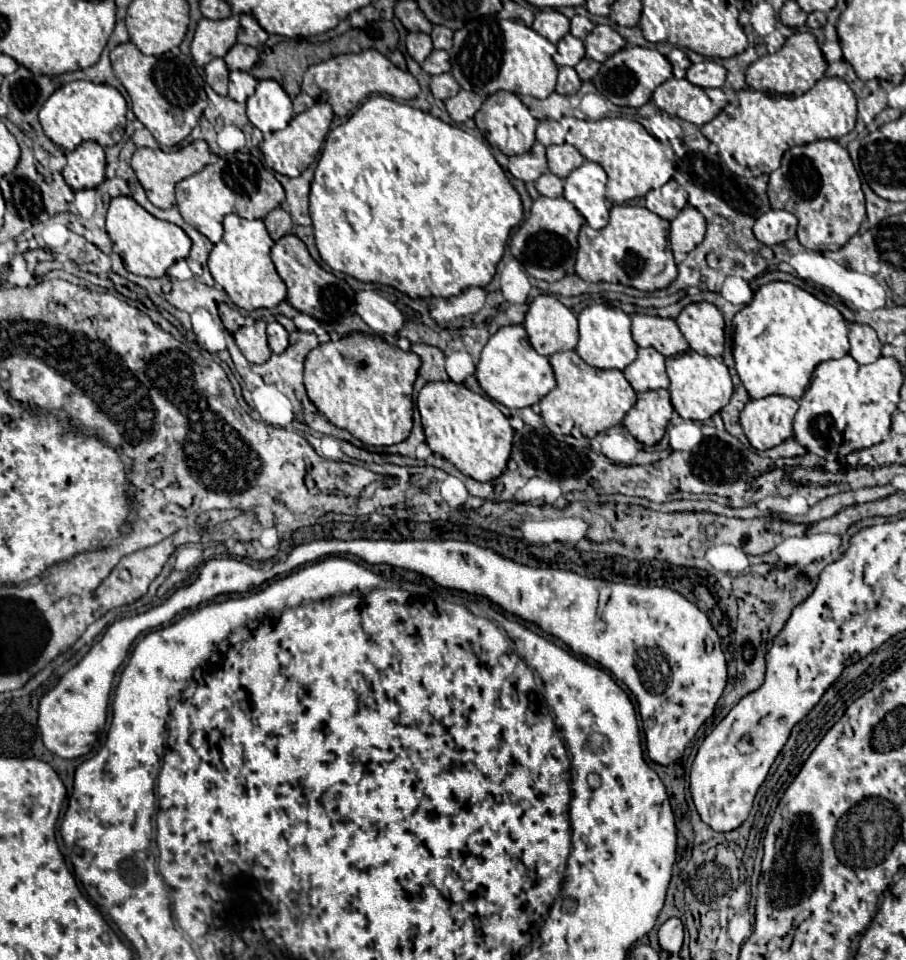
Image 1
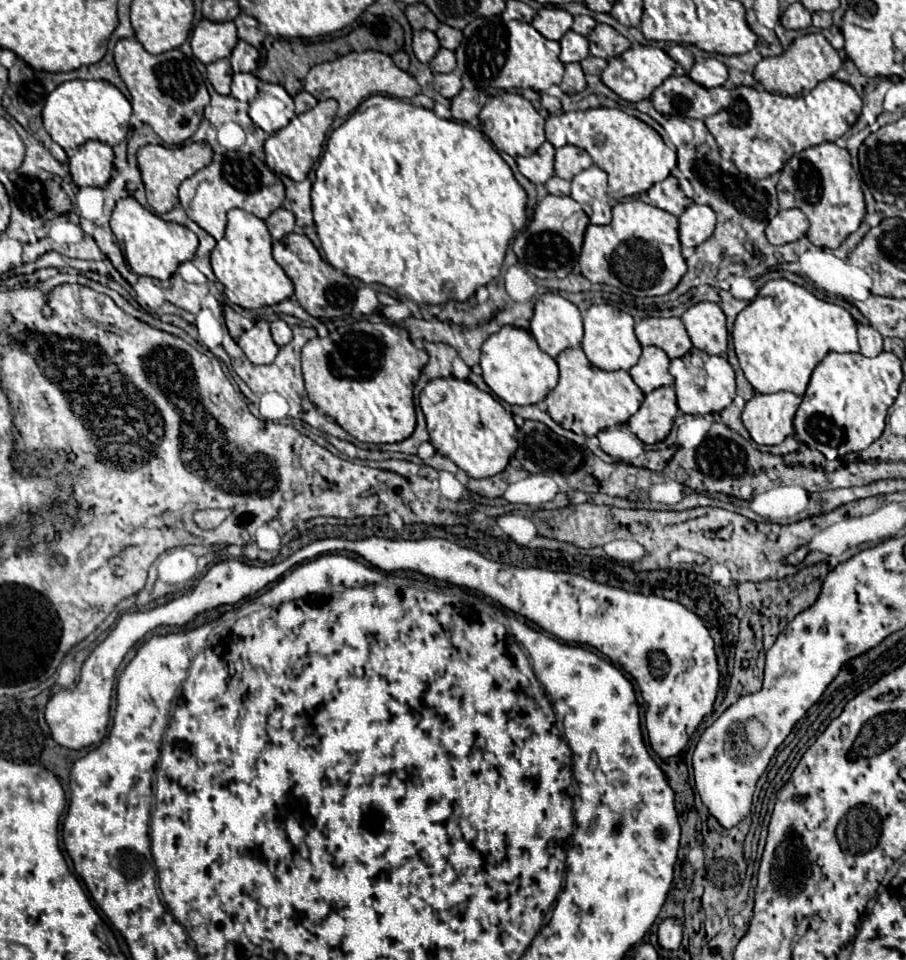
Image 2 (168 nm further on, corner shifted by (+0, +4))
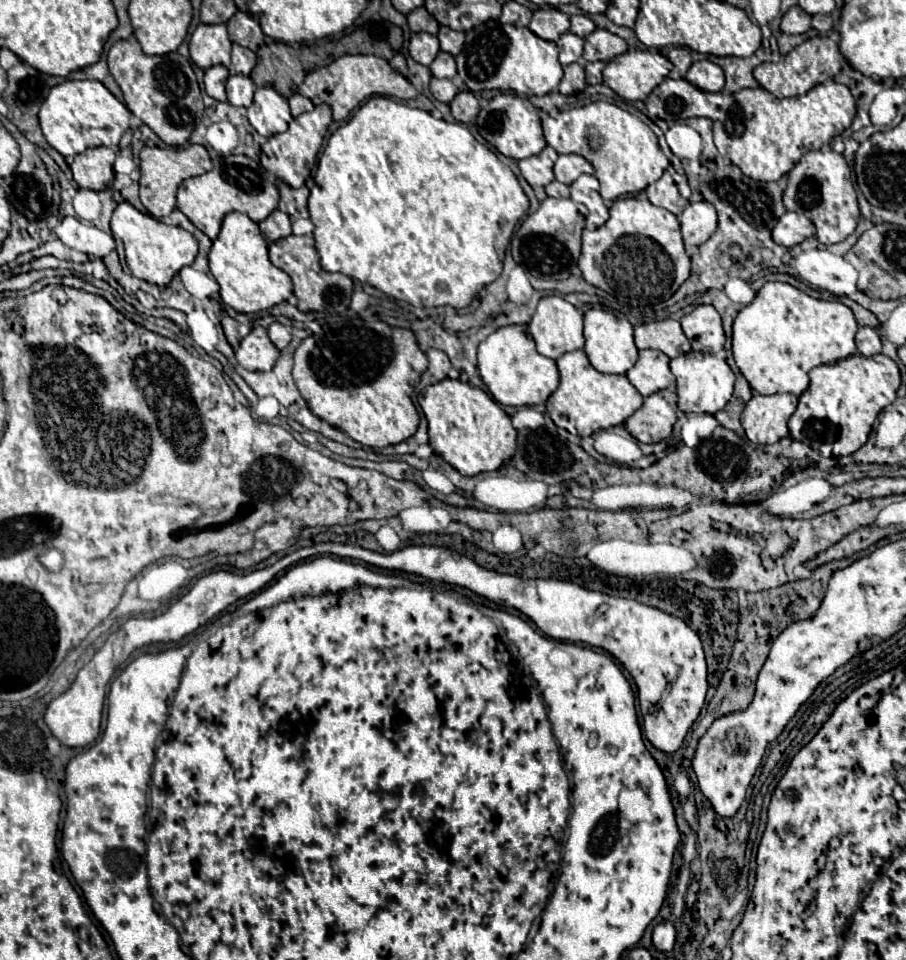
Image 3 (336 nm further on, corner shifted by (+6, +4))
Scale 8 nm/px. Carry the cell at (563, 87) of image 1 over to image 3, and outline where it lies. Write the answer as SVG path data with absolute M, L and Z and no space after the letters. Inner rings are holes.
M575 62L575 64L569 64L569 66L565 66L563 68L565 70L565 76L563 76L563 80L561 80L561 84L559 84L559 92L561 94L577 94L577 92L583 92L585 90L585 68L579 64L579 62Z

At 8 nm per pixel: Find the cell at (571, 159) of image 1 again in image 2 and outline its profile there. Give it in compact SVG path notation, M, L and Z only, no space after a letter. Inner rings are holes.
M561 146L555 150L555 174L563 180L571 180L581 170L593 166L591 156L577 146Z

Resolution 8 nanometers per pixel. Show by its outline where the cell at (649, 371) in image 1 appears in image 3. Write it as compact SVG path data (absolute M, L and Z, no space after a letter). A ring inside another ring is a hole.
M639 350L639 360L627 372L627 378L641 392L641 396L665 390L675 380L669 368L669 356L657 350Z

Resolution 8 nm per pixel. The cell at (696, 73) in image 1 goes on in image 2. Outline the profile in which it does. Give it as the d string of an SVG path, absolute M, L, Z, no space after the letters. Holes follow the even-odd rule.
M705 58L693 64L689 76L697 82L703 84L705 88L717 88L727 82L727 68L715 58Z

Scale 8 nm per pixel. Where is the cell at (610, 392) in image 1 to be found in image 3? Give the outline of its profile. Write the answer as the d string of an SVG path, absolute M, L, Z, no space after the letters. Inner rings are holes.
M583 350L567 352L557 358L561 384L557 392L547 400L547 414L551 420L573 435L591 436L595 430L625 424L625 420L643 404L643 396L627 380L625 374L601 374L597 372Z

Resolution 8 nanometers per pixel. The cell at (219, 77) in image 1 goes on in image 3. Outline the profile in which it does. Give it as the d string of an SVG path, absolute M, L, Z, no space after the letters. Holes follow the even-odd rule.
M211 66L209 70L205 70L205 92L215 100L227 100L225 98L227 78L229 78L229 72L225 66Z

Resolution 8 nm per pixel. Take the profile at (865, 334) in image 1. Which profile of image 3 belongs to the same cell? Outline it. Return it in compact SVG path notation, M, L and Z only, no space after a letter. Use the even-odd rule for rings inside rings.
M861 326L857 336L855 336L855 342L857 342L857 350L863 356L873 356L873 354L881 352L881 336L877 334L875 328Z

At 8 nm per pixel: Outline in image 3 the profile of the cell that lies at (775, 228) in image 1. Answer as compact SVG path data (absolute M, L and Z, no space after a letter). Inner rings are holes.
M785 212L773 230L773 240L781 246L791 248L795 244L801 244L813 234L815 234L815 224L805 214Z

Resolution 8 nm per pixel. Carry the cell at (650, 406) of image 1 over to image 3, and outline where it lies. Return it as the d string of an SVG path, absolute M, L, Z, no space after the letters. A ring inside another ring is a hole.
M655 392L647 396L643 406L625 422L625 428L639 442L661 442L671 434L673 424L677 422L675 412L675 394L669 392L667 396L663 396L663 392Z

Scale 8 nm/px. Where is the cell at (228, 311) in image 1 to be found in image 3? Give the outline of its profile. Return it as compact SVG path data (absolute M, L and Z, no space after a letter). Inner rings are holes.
M223 316L221 326L223 326L223 332L225 332L225 336L227 336L227 342L229 342L233 348L237 348L239 342L251 331L249 325L237 322L237 320L233 320L231 316Z

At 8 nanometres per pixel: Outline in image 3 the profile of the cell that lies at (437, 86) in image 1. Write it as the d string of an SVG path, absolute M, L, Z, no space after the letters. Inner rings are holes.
M431 78L431 94L439 100L439 102L445 102L449 104L455 94L457 94L457 86L451 82L451 80L441 80L441 78Z

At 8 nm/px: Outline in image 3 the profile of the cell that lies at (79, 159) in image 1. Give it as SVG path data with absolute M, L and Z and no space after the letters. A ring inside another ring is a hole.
M89 148L87 152L75 156L71 164L73 180L79 188L87 190L103 190L107 188L113 178L113 162L115 162L115 150L113 148Z

